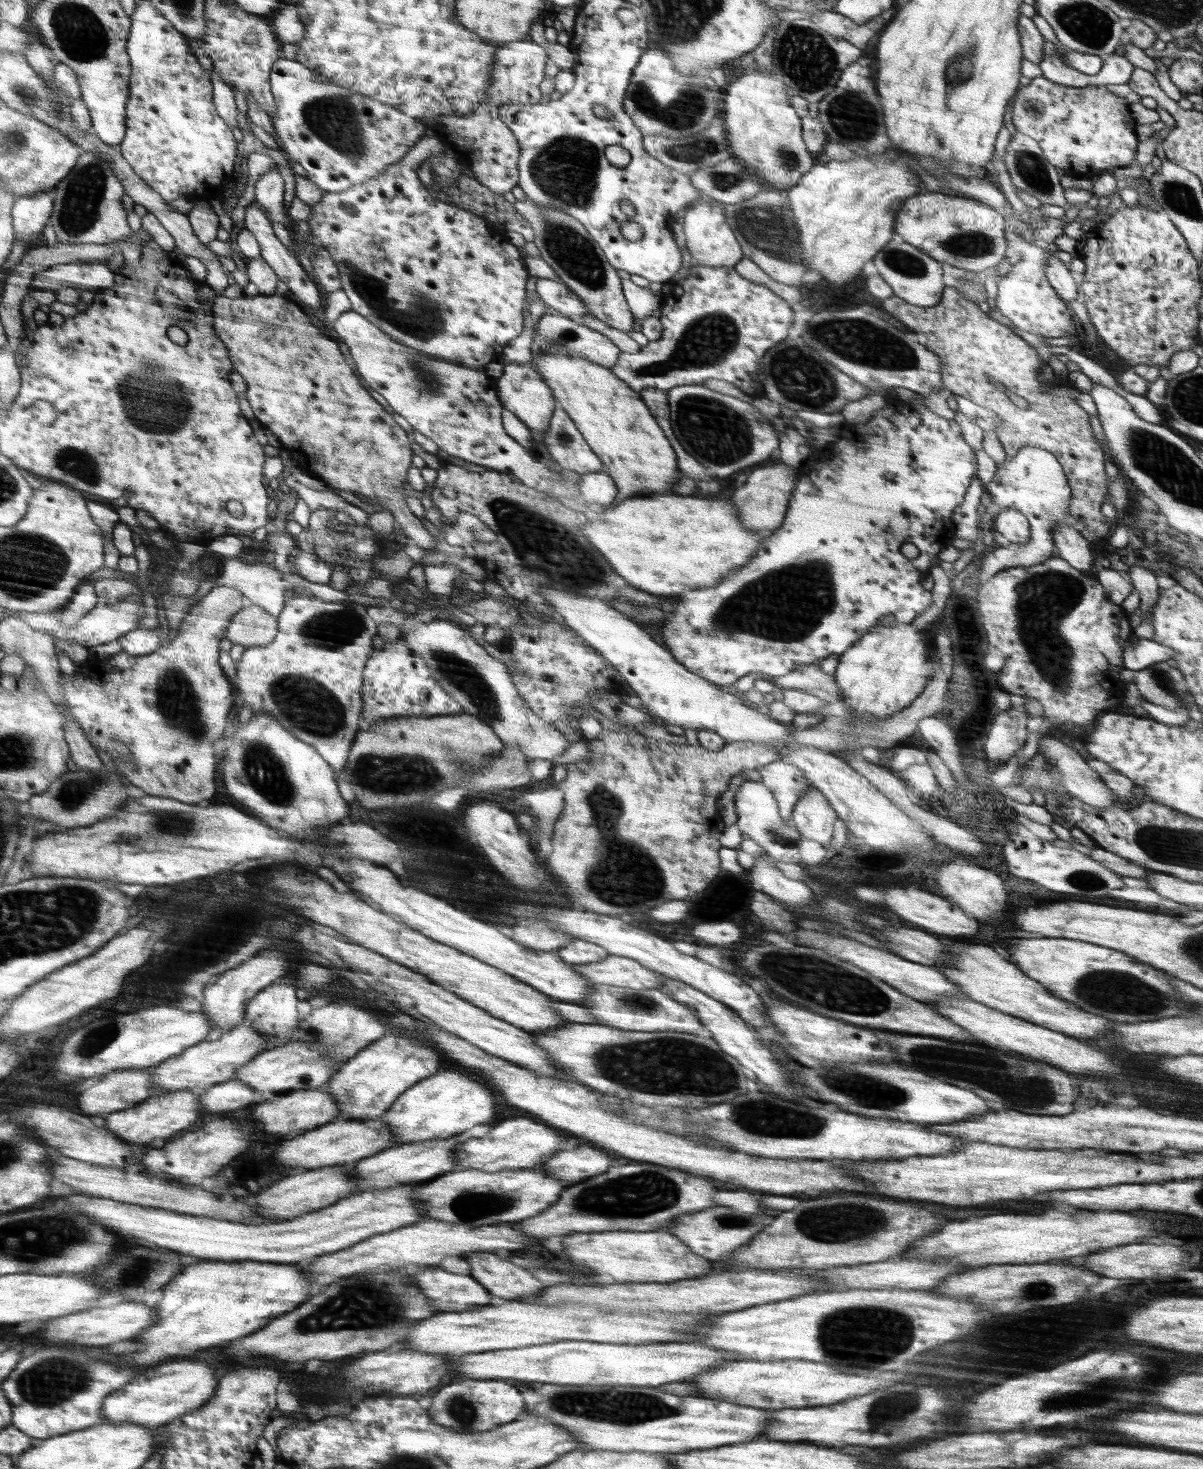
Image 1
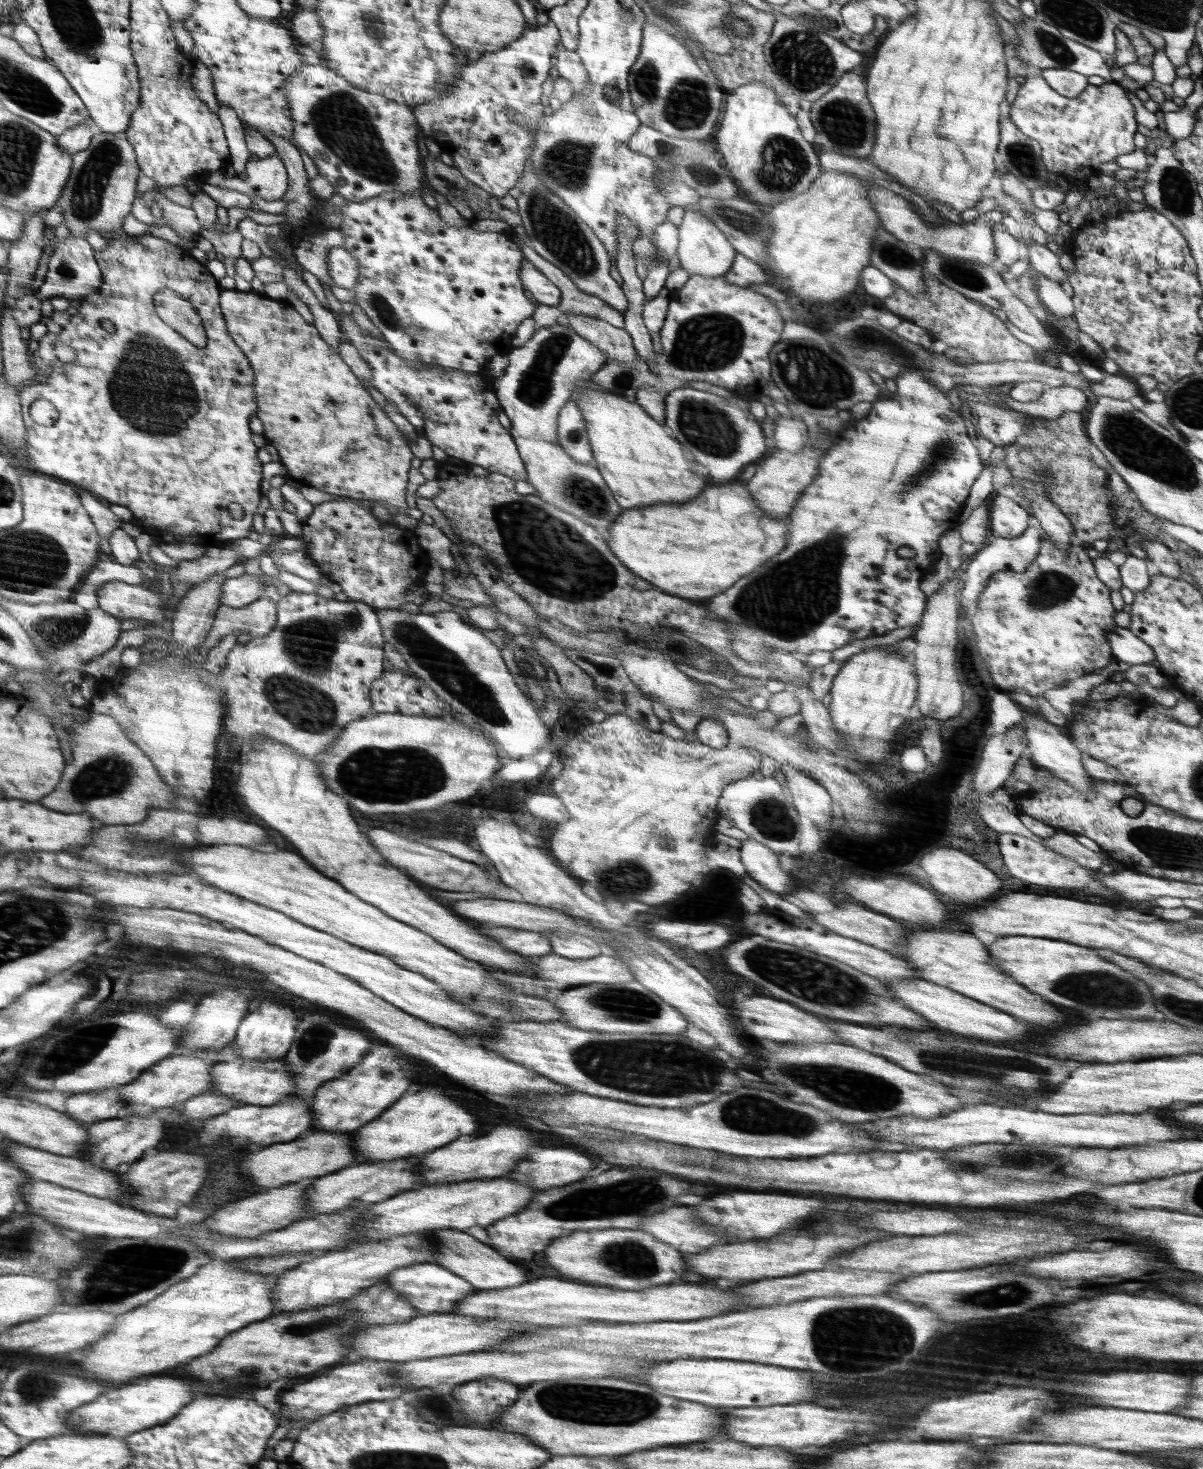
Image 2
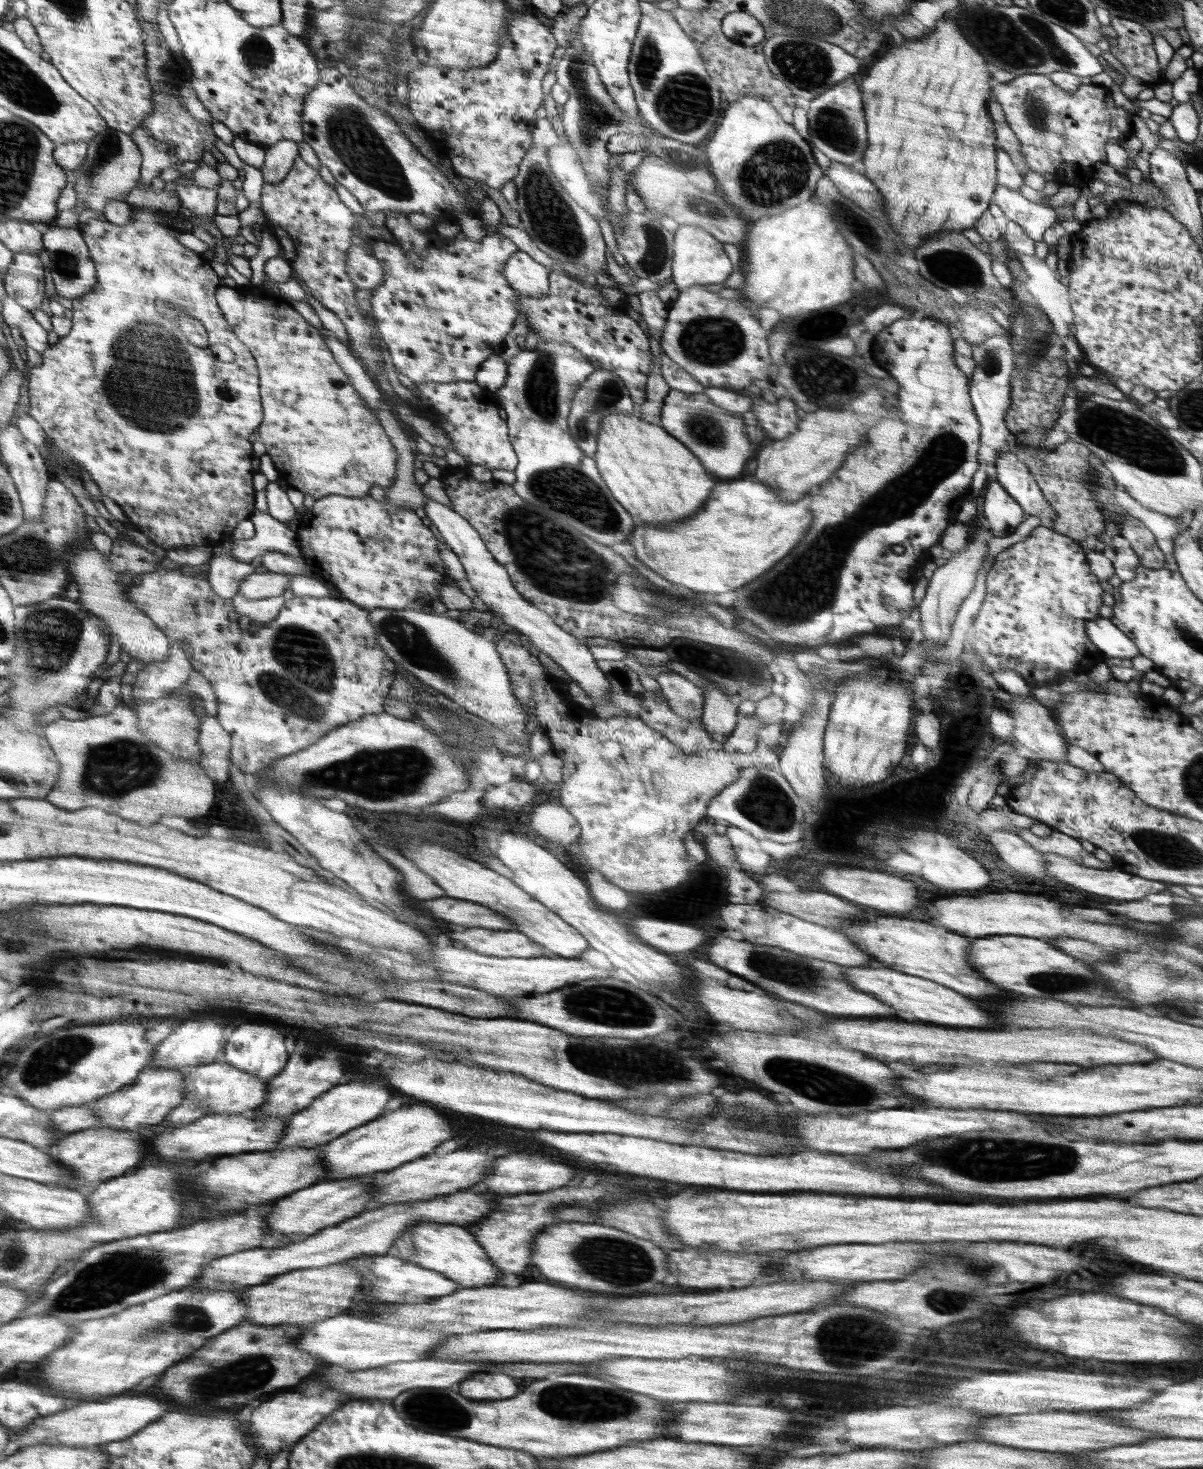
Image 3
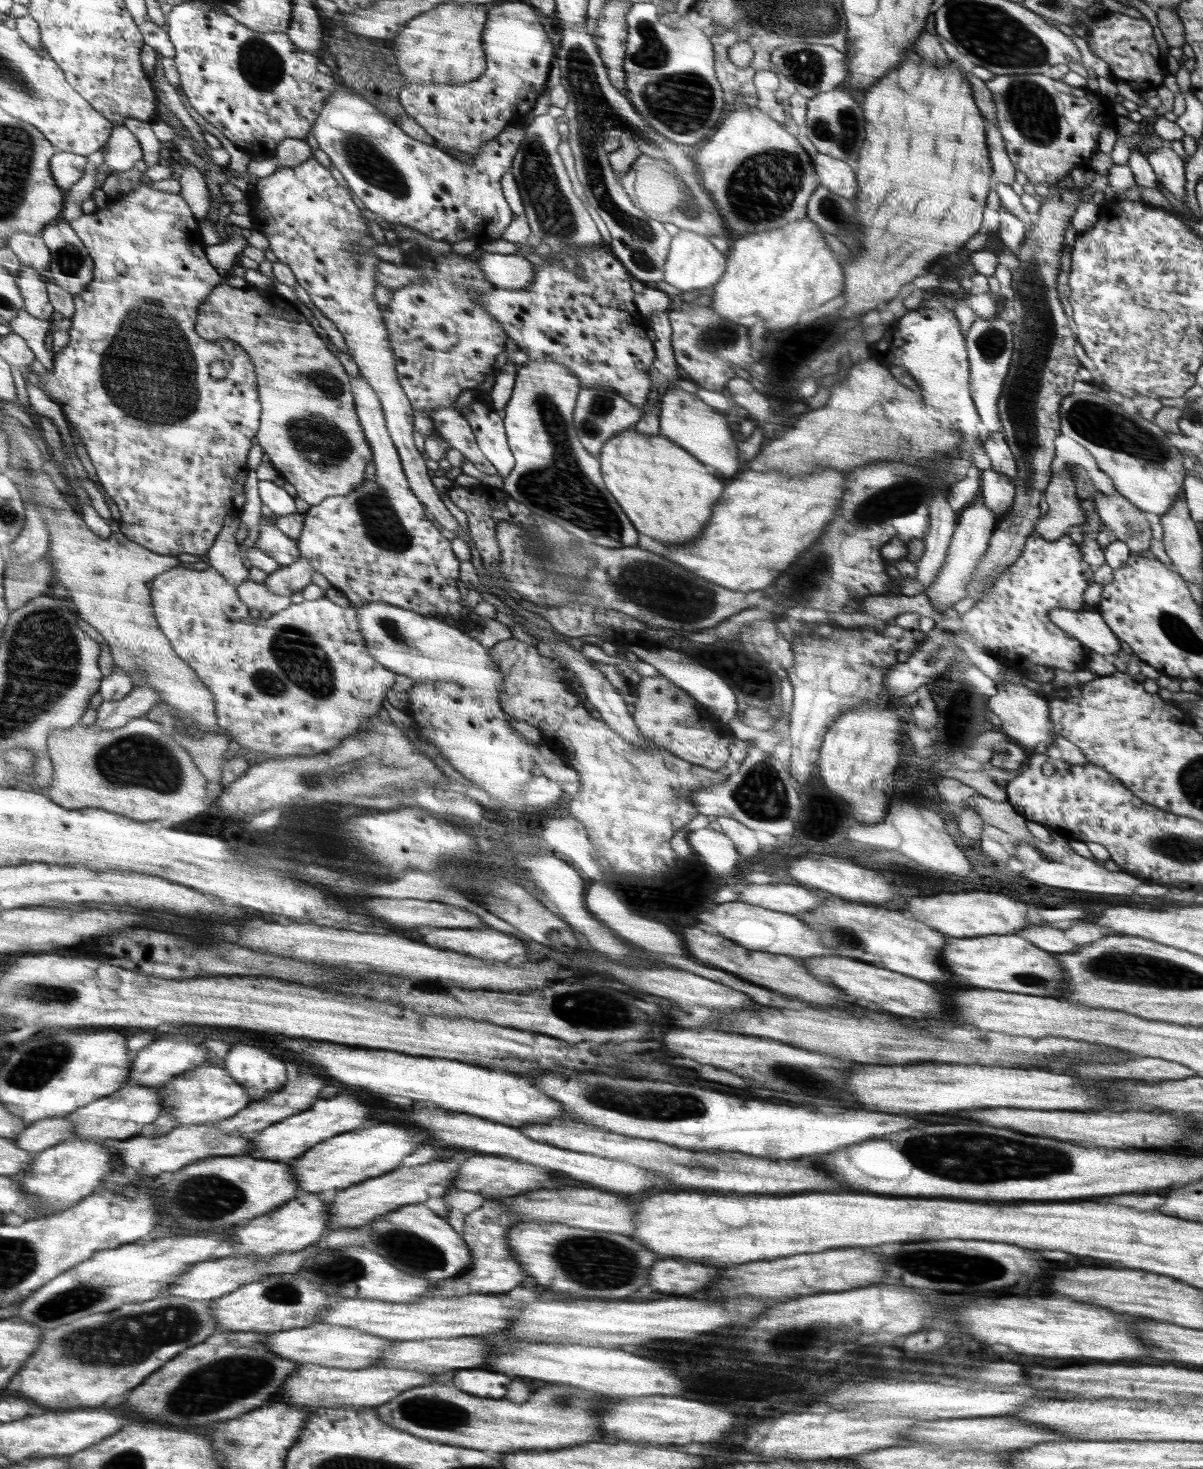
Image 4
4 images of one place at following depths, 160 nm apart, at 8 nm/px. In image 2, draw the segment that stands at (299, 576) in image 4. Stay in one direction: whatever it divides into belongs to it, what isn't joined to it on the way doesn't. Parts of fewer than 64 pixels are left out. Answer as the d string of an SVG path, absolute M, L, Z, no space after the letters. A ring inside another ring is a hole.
M244 573L236 578L229 578L223 582L221 588L221 604L230 608L242 608L263 595L263 584L255 575Z

